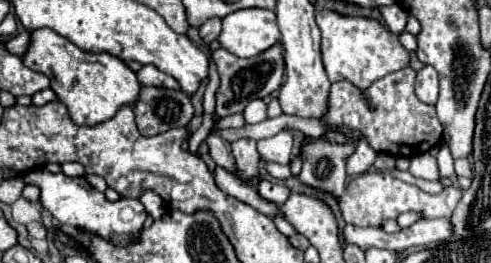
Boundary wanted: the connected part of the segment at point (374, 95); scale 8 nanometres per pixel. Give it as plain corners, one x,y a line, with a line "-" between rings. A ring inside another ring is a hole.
402,68
376,80
366,94
354,84
342,80
334,82
330,90
328,114
322,118
330,126
348,126
360,130
366,142
376,150
392,156
418,156
428,152
442,140
442,124
438,122
436,108
424,104
414,94
414,70
-
372,106
372,108
370,108

